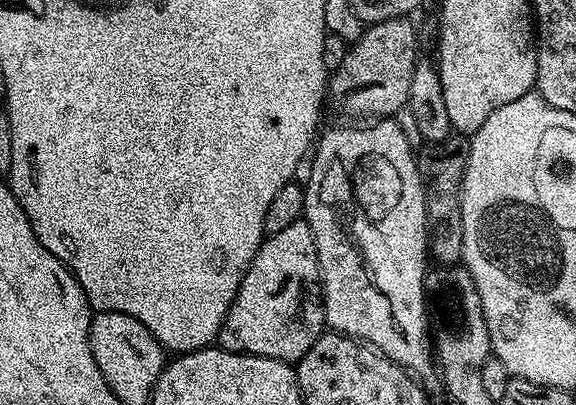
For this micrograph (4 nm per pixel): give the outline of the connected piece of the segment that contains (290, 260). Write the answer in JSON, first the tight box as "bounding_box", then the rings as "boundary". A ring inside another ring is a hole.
{"bounding_box":[219,221,325,361],"boundary":[[[307,221],[286,225],[282,233],[268,235],[261,243],[220,326],[219,346],[246,355],[299,361],[325,327],[314,233]]]}

